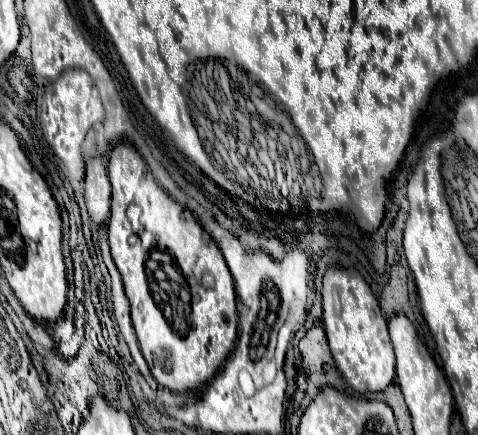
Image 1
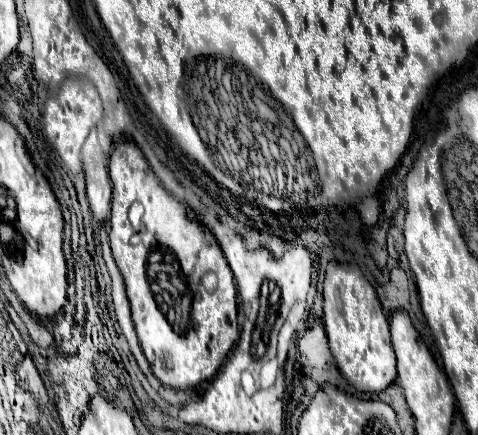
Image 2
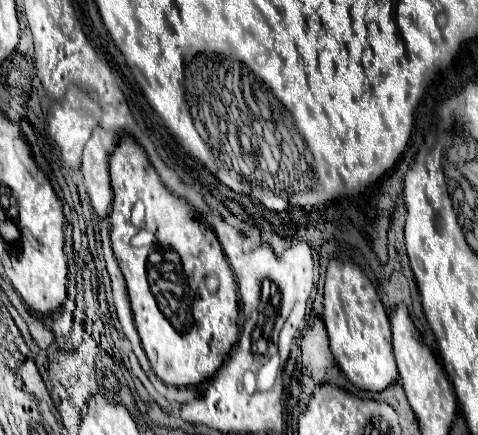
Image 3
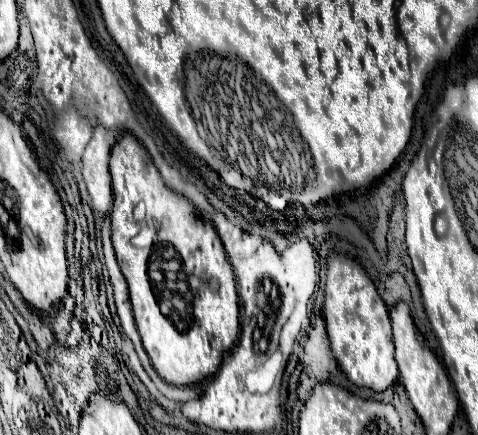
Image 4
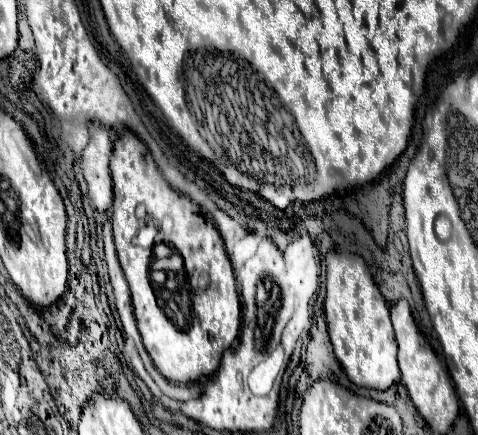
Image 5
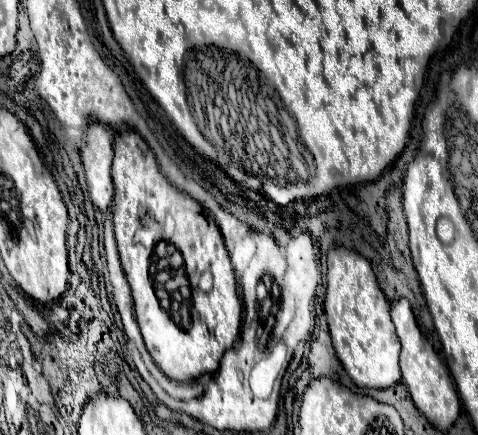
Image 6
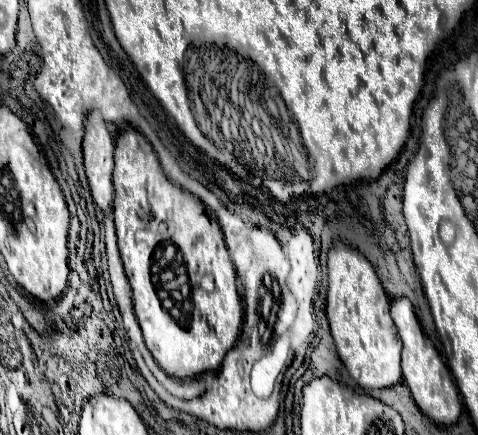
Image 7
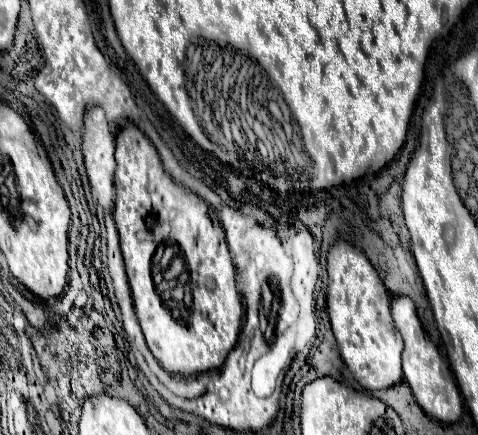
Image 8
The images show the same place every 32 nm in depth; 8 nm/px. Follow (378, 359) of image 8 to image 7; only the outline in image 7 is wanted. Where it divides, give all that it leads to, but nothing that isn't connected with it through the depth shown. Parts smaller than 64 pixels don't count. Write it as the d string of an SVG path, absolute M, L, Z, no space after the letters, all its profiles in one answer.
M344 242L334 244L334 248L330 248L328 252L326 316L330 322L338 356L348 368L350 376L362 388L388 388L402 382L402 340L390 318L390 298L384 292L366 256Z

